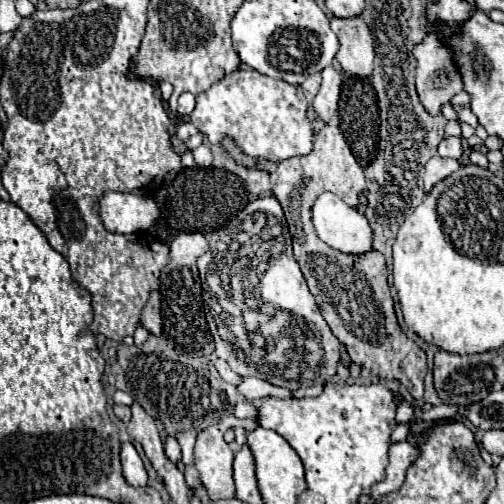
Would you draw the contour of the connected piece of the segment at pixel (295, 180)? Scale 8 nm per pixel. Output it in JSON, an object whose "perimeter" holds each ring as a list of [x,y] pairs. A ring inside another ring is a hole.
{"perimeter":[[[325,125],[313,141],[313,149],[301,157],[289,157],[279,163],[277,171],[271,173],[271,189],[279,199],[289,231],[293,235],[295,261],[307,281],[311,295],[315,297],[323,319],[331,327],[333,335],[345,345],[353,363],[369,369],[387,381],[399,381],[415,401],[423,399],[423,379],[427,373],[425,351],[407,339],[401,331],[393,297],[387,283],[387,263],[379,251],[367,251],[365,255],[341,253],[327,247],[315,235],[311,225],[311,203],[319,193],[331,191],[345,199],[347,205],[357,207],[359,195],[365,187],[363,169],[351,153],[343,133],[337,127]]]}

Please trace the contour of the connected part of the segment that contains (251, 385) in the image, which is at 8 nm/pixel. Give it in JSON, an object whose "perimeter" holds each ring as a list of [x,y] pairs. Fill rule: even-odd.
{"perimeter":[[[245,377],[237,389],[249,401],[255,401],[255,399],[261,399],[261,397],[275,397],[275,399],[289,399],[289,397],[293,397],[289,389],[271,385],[271,383],[263,381],[263,379],[257,379],[257,377]]]}

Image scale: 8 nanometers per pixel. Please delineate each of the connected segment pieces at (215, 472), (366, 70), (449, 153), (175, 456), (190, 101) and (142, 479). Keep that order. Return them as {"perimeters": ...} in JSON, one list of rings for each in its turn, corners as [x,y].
{"perimeters":[[[[225,415],[219,423],[213,424],[211,427],[207,427],[207,429],[197,433],[197,441],[195,441],[195,467],[197,467],[199,475],[201,475],[201,481],[203,481],[205,489],[207,489],[207,493],[209,493],[211,501],[235,497],[235,483],[233,483],[233,469],[231,469],[233,453],[231,453],[229,445],[223,439],[223,433],[235,426],[243,427],[249,432],[253,431],[258,426],[258,423],[253,419],[239,419],[233,415]]],[[[333,17],[331,29],[339,37],[339,43],[341,43],[337,51],[337,61],[341,63],[343,71],[347,75],[371,77],[375,47],[373,47],[373,35],[369,27],[363,23],[363,19],[361,17],[351,17],[351,19]]],[[[449,137],[443,139],[439,145],[439,155],[441,157],[451,157],[451,159],[459,159],[463,155],[463,147],[461,147],[461,139],[459,137]]],[[[167,437],[167,441],[165,441],[165,455],[167,455],[167,459],[169,459],[173,465],[179,463],[181,447],[179,447],[179,443],[177,443],[173,437]]],[[[181,93],[179,101],[177,101],[177,113],[183,117],[183,115],[189,115],[193,109],[195,109],[195,97],[191,93]]],[[[129,441],[121,445],[121,463],[123,463],[123,475],[129,485],[133,487],[147,485],[147,471],[143,467],[143,461]]]]}

